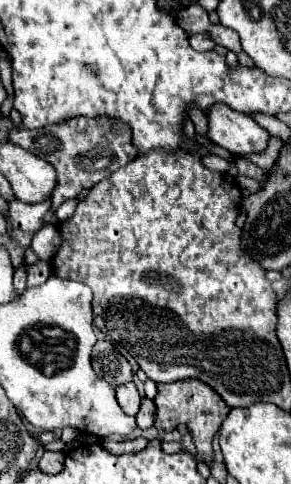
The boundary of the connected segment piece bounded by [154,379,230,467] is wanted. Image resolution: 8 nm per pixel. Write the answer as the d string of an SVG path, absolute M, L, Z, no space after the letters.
M184 379L184 381L174 381L174 383L160 383L154 403L158 407L154 427L160 433L166 433L166 431L174 431L178 425L184 423L192 435L192 441L196 445L200 459L204 459L206 465L210 467L212 459L214 459L212 437L218 433L222 421L226 419L226 415L230 411L230 407L222 401L222 397L212 387L204 385L198 379Z

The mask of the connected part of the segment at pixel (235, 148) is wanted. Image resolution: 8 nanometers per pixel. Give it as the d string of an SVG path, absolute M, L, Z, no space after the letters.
M214 105L208 113L208 137L228 149L234 157L262 153L268 147L268 131L252 117L236 113L226 105Z

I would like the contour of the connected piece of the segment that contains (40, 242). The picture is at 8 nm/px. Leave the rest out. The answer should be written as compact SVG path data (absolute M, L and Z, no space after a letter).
M44 225L32 239L32 251L40 257L40 259L52 259L52 255L56 255L58 247L60 247L60 233L54 225Z

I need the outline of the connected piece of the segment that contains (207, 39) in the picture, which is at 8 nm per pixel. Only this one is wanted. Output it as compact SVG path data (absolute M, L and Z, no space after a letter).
M198 33L198 35L190 35L190 45L196 51L208 51L208 49L214 49L216 43L208 33Z

